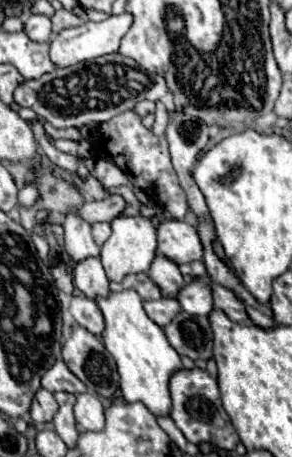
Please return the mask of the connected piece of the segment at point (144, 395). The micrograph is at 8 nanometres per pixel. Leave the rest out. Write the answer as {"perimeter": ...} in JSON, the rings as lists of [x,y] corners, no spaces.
{"perimeter":[[[117,291],[109,293],[107,297],[97,297],[97,305],[105,317],[105,331],[103,331],[103,345],[111,353],[117,363],[119,371],[119,387],[125,401],[141,401],[149,407],[151,413],[167,415],[171,409],[169,397],[169,377],[173,371],[181,369],[179,353],[169,345],[163,329],[151,321],[143,309],[143,299],[133,291]]]}

